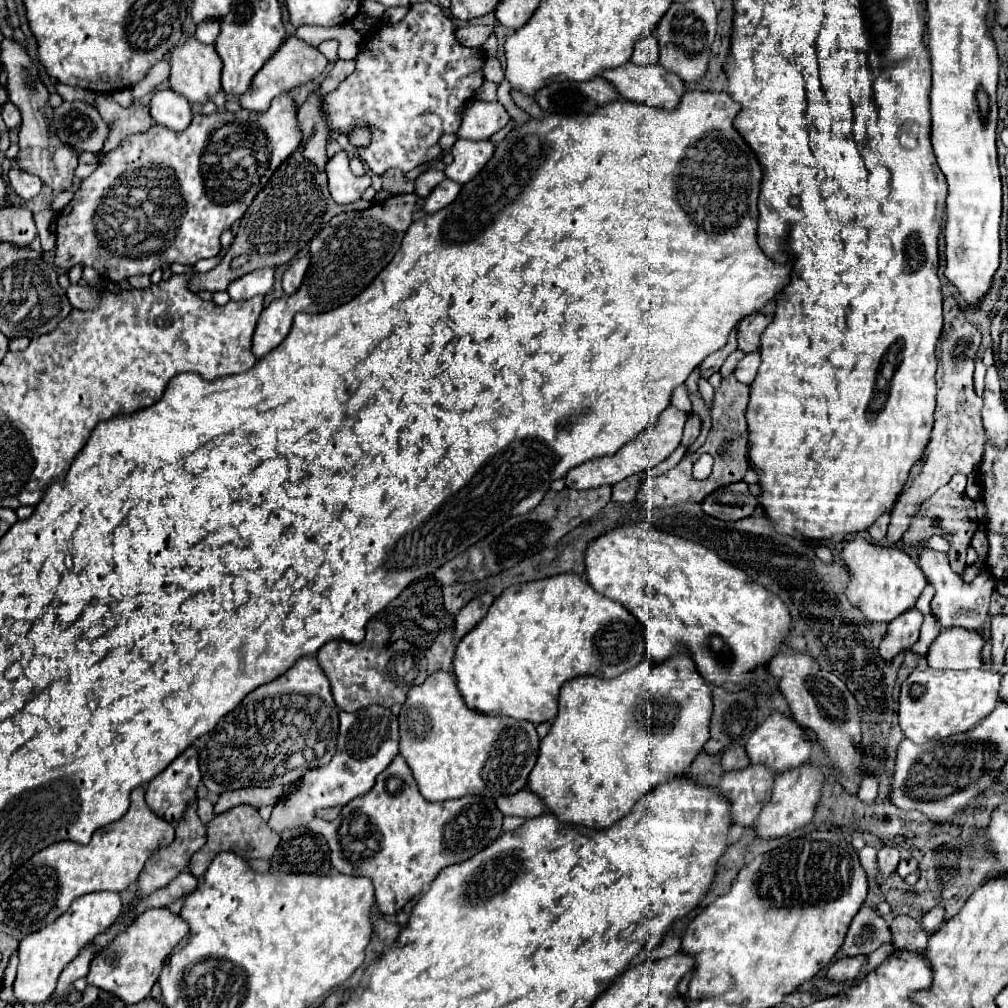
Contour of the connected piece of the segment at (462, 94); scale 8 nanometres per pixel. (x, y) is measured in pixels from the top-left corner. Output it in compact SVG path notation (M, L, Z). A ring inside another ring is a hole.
M411 4L407 16L397 22L379 22L361 40L361 50L355 56L355 72L347 76L333 92L325 94L323 118L331 132L351 134L355 128L365 126L371 132L371 142L357 148L361 160L375 172L385 174L391 168L409 172L421 164L433 160L441 148L437 144L441 134L457 132L459 128L459 108L469 100L475 90L483 84L483 54L477 48L467 48L455 40L455 24L441 6L435 4Z

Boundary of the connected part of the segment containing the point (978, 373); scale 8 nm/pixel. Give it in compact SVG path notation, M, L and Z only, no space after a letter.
M981 358L975 360L975 392L981 396L983 392L983 378L985 378L985 364Z

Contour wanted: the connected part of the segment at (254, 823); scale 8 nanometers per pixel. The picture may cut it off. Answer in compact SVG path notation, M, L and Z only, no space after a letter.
M237 806L229 812L217 814L209 824L207 824L207 842L205 846L193 854L191 862L189 862L189 870L193 876L201 878L205 874L205 870L209 868L211 860L219 854L219 852L227 852L227 850L235 850L239 852L243 858L271 858L279 846L281 838L269 830L267 822L259 816L257 808L253 806Z

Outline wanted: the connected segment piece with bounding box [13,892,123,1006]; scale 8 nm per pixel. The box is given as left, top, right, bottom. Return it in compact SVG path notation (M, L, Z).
M97 892L85 894L73 902L73 906L57 918L57 922L25 936L19 944L19 968L17 978L13 982L15 1002L31 1002L31 1004L45 1004L57 984L61 970L101 932L109 928L109 922L115 922L121 916L121 898L113 892Z

